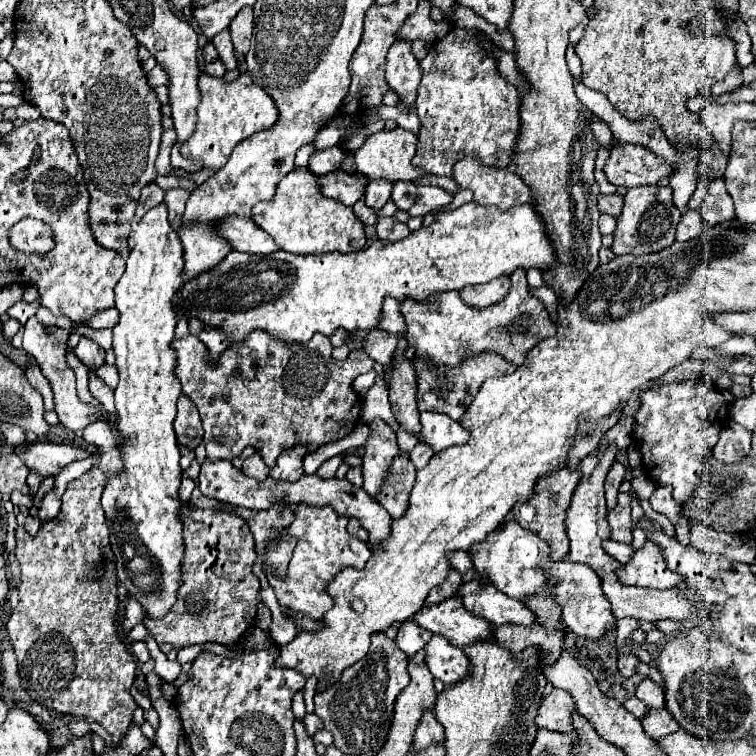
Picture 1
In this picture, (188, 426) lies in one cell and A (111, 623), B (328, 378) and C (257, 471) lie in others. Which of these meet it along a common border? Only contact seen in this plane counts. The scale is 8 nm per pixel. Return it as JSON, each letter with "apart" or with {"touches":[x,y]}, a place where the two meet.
{"A":"apart","B":{"touches":[198,413]},"C":"apart"}

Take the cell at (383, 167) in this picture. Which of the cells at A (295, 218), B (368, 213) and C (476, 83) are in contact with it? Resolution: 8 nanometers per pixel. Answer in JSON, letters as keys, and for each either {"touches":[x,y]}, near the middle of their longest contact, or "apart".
{"A":"apart","B":"apart","C":{"touches":[414,155]}}

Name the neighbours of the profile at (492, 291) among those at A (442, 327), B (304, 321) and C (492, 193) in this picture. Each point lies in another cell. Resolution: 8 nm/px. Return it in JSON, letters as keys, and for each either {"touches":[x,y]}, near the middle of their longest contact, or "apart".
{"A":{"touches":[485,305]},"B":{"touches":[484,283]},"C":"apart"}

